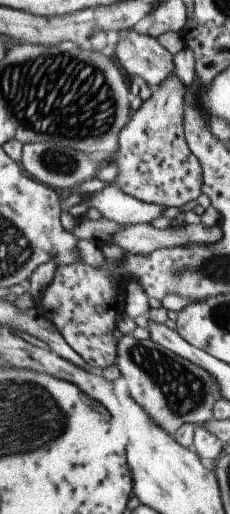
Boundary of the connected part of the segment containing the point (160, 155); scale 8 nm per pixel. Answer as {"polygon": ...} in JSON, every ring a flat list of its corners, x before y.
{"polygon":[[174,74,165,77,161,81,161,85,152,89,149,99,141,103,140,107,133,112,133,115,125,123,125,127,119,131,117,153,112,157,112,162,117,168,114,180,115,187,121,193,131,195,133,199,143,201,143,203,155,203,155,205,164,208,179,208,200,196,201,169,198,166,197,159,187,148,182,129,183,93,185,93,184,85]]}

